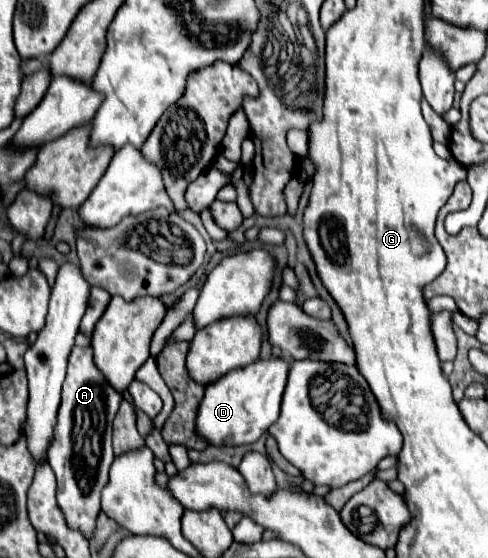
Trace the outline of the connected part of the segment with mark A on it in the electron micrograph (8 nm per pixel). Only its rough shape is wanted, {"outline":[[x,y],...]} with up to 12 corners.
{"outline":[[74,346],[48,446],[66,522],[94,532],[122,396]]}

